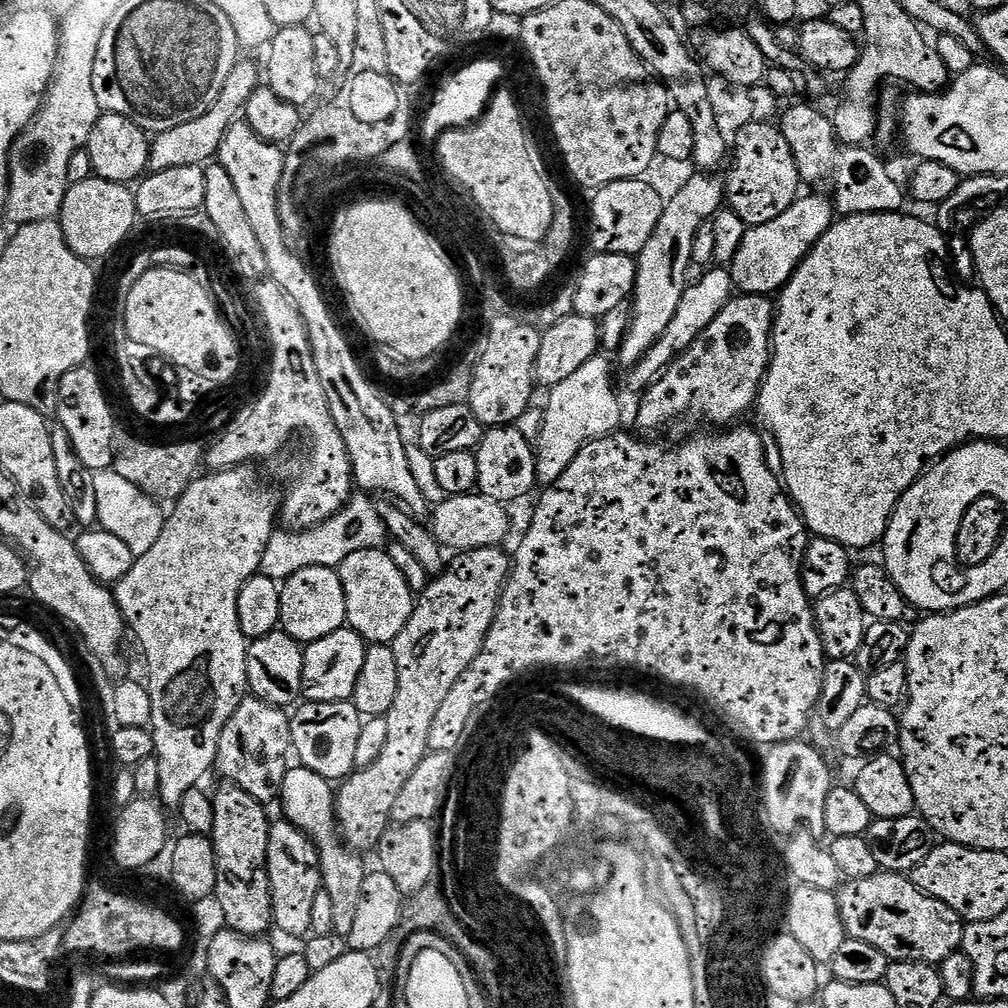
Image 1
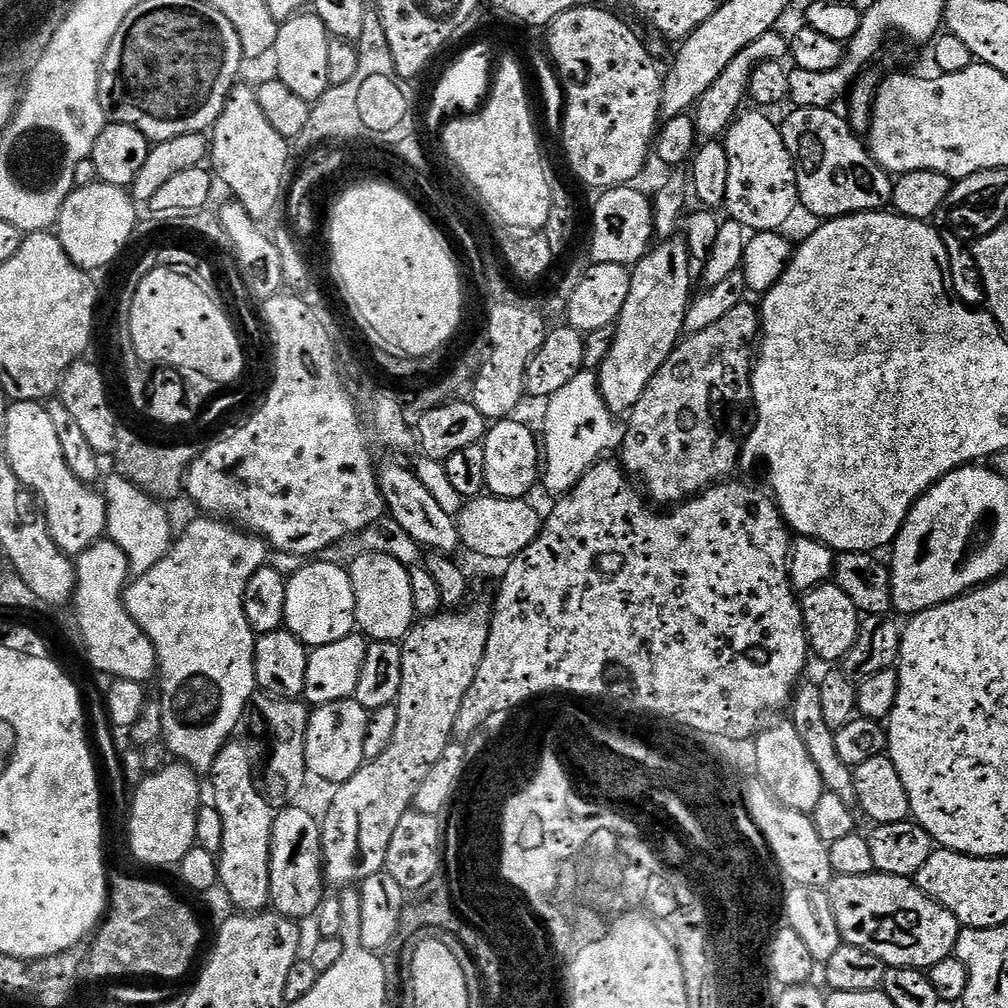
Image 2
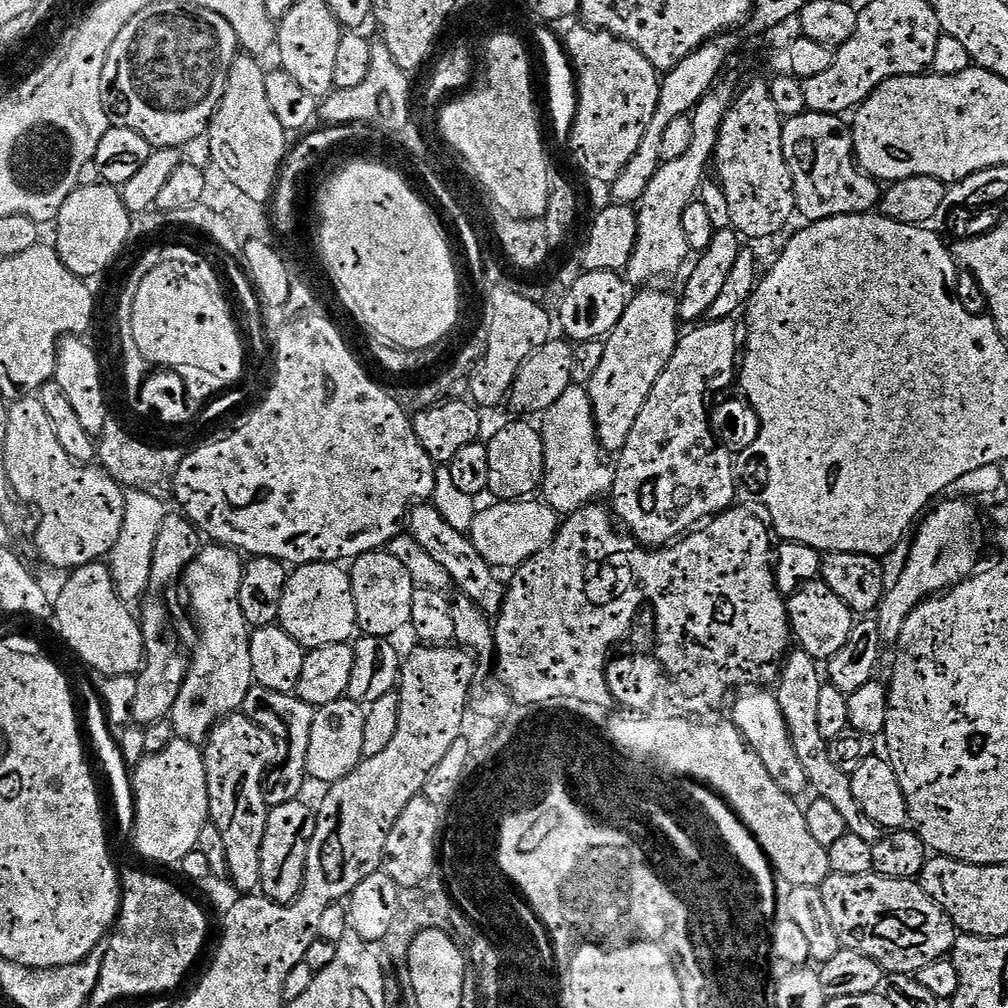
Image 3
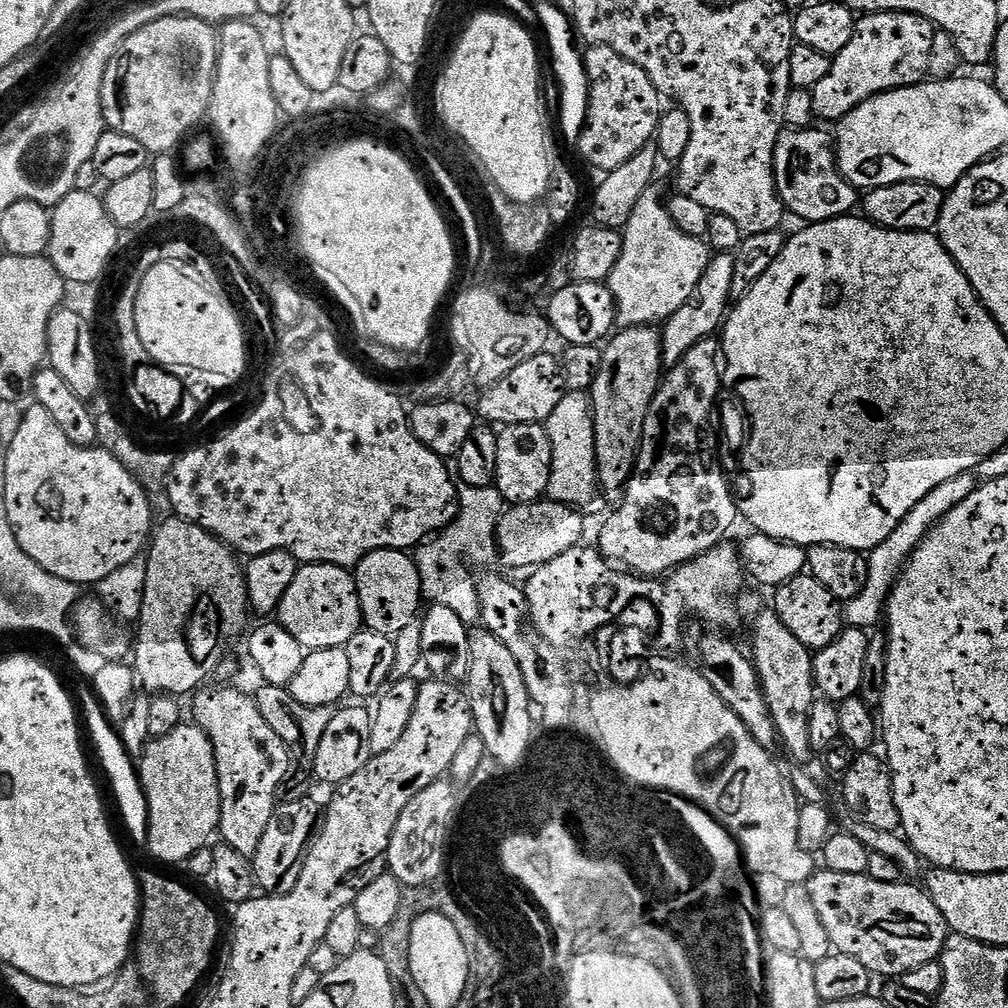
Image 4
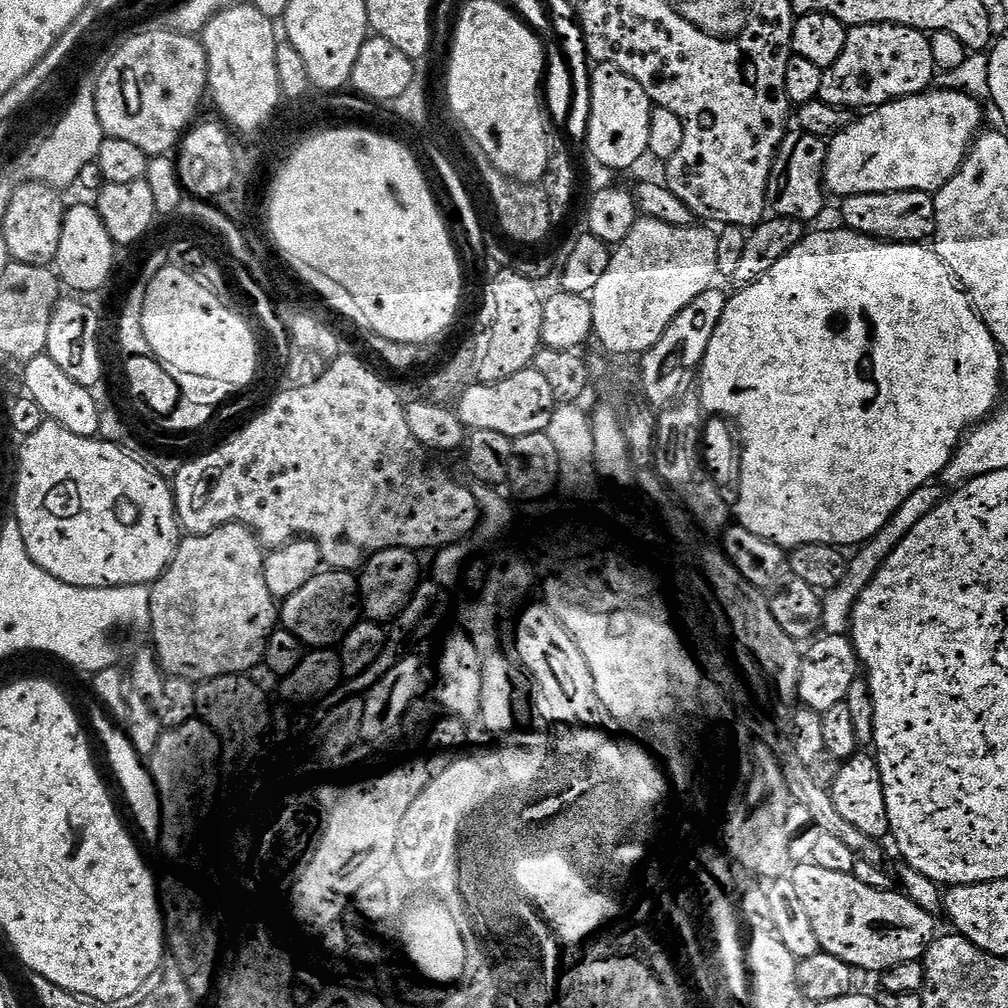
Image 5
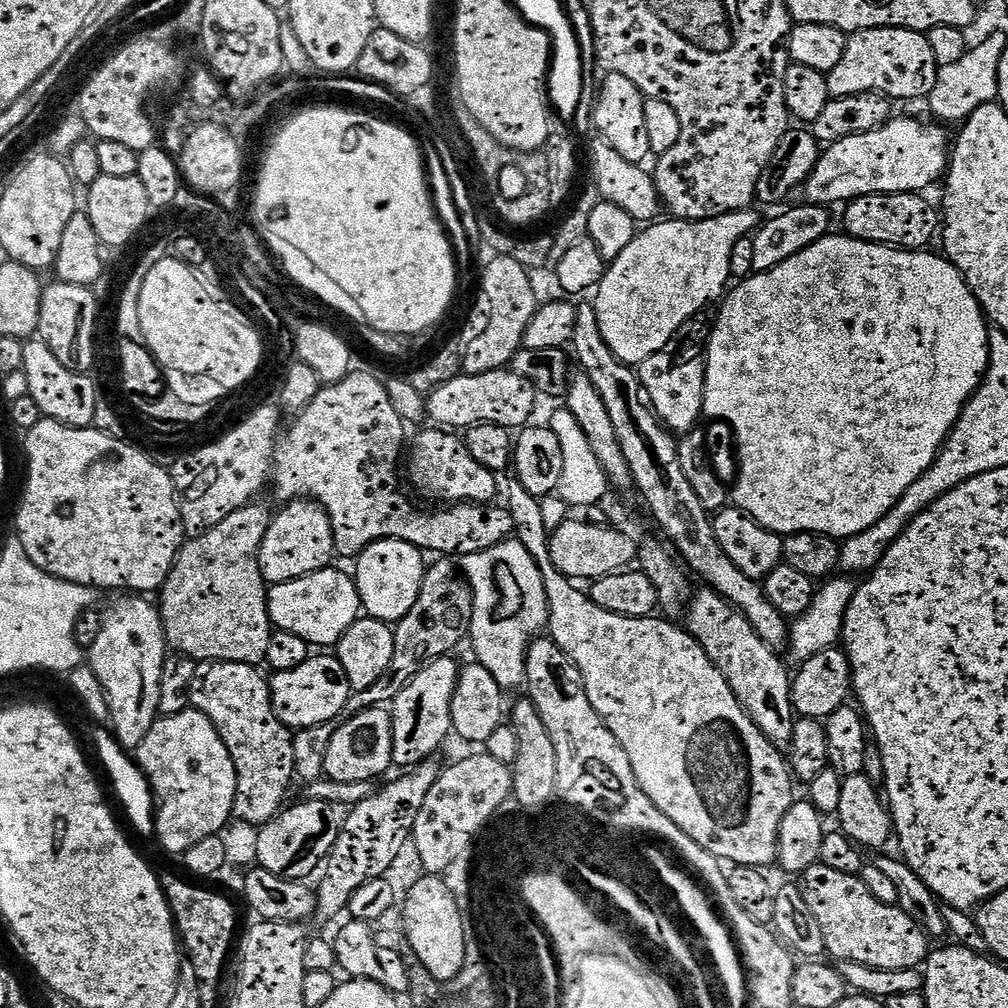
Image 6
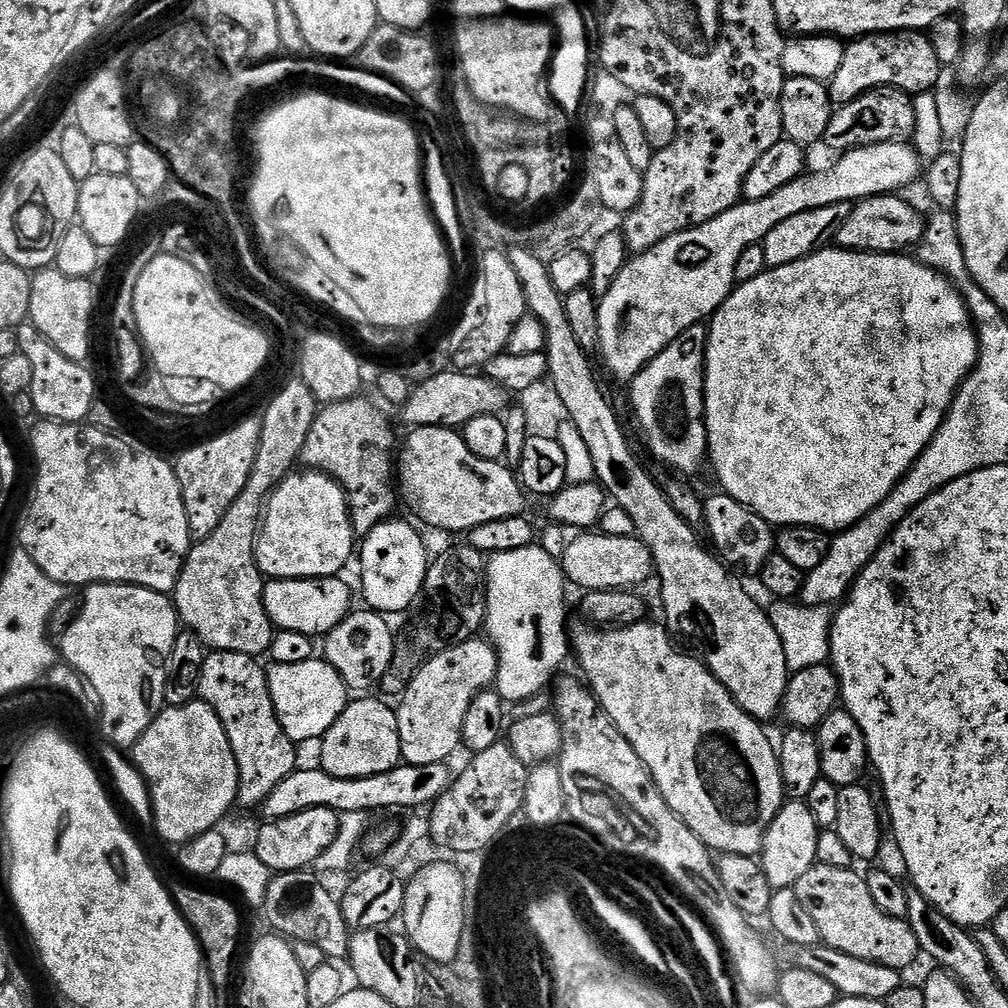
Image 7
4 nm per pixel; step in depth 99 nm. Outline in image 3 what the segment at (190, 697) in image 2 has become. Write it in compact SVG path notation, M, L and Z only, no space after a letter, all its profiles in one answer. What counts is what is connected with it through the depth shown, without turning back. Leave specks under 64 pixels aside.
M215 542L201 547L196 557L188 563L182 577L182 585L188 591L188 604L196 615L196 628L200 631L200 637L196 640L196 649L190 652L188 672L182 682L182 690L178 690L178 698L172 707L170 717L177 737L188 740L191 744L200 746L221 720L227 720L229 716L239 713L248 696L248 691L254 688L252 667L250 666L250 642L252 632L248 627L246 618L242 614L242 602L240 591L242 590L242 576L246 560L235 548L227 548L223 544Z

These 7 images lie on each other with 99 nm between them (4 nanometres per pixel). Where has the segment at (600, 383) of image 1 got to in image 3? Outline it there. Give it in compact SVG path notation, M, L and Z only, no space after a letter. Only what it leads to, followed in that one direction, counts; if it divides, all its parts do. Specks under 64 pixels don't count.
M573 386L543 413L544 482L542 499L558 514L571 514L597 498L611 493L613 469L609 457L600 446L596 433L596 414L587 387Z

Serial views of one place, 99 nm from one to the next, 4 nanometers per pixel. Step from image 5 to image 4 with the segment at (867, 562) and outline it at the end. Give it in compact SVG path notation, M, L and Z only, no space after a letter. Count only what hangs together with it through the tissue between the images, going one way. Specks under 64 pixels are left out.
M975 472L958 474L958 478L950 478L950 482L942 482L942 486L930 490L930 494L926 494L926 498L922 498L922 502L918 502L914 506L914 510L910 510L910 514L906 514L906 518L902 518L902 522L898 522L898 530L894 530L894 534L890 534L890 538L886 538L886 542L882 542L877 548L873 548L871 552L867 553L866 586L862 590L862 594L858 598L847 601L844 608L845 621L851 627L872 630L879 620L881 623L885 619L888 595L892 592L897 580L900 579L904 565L908 563L916 547L924 541L926 534L930 534L930 530L934 530L934 526L938 522L942 522L942 518L946 518L946 514L950 514L950 510L954 510L954 506L958 506L958 502L966 502L966 498L970 498L970 494L974 494L977 486L978 477Z

